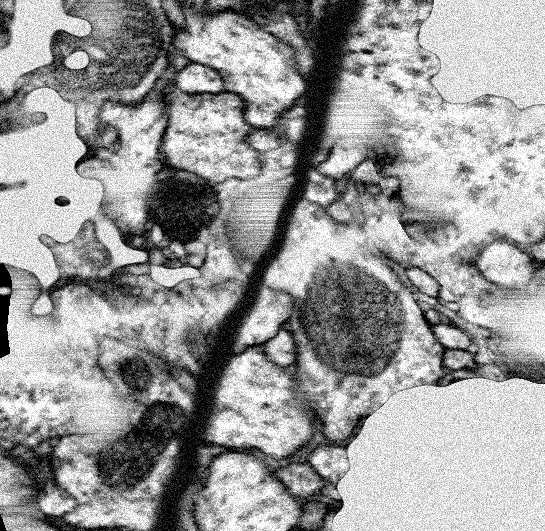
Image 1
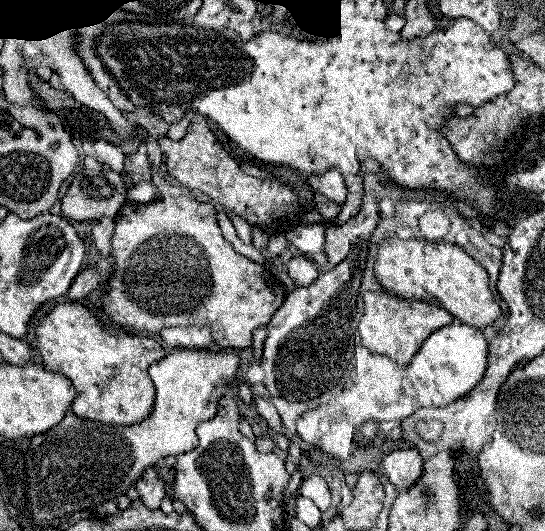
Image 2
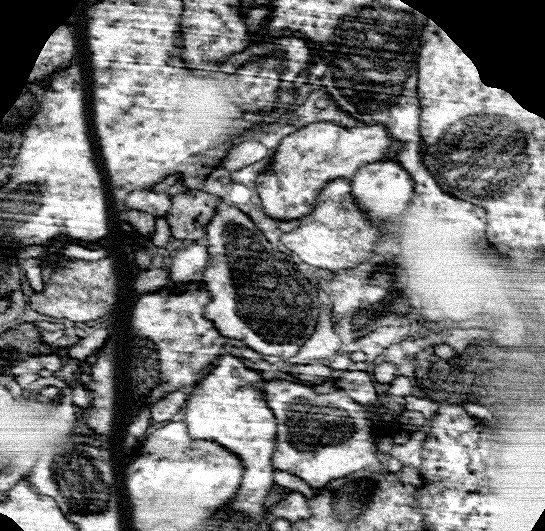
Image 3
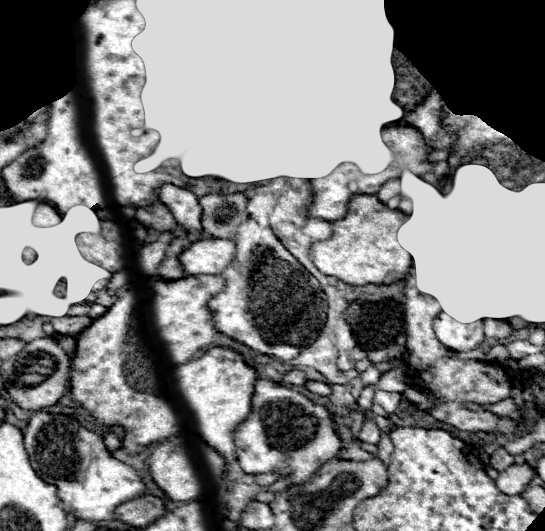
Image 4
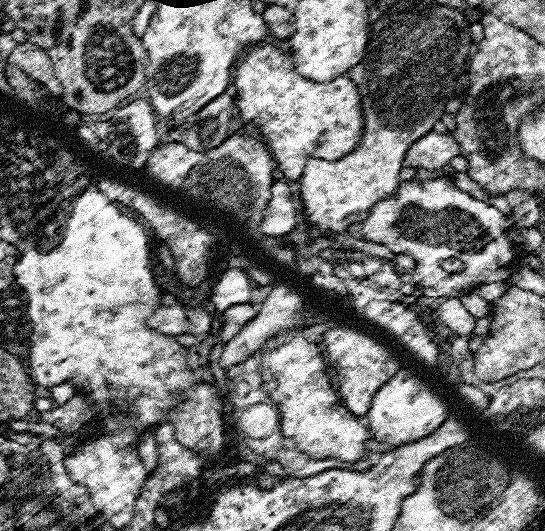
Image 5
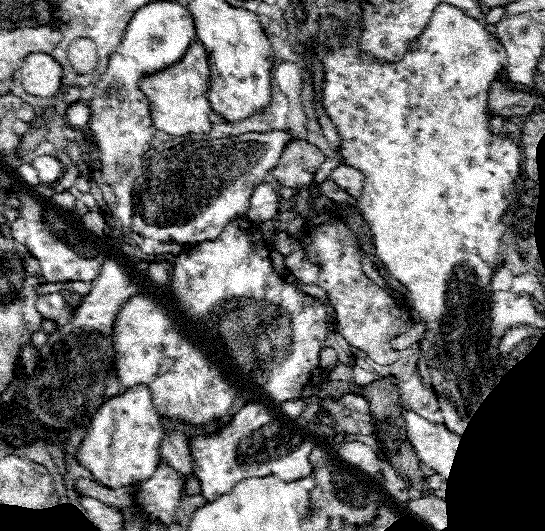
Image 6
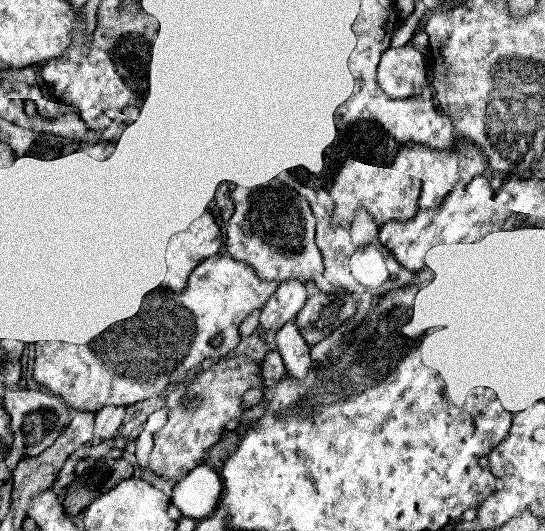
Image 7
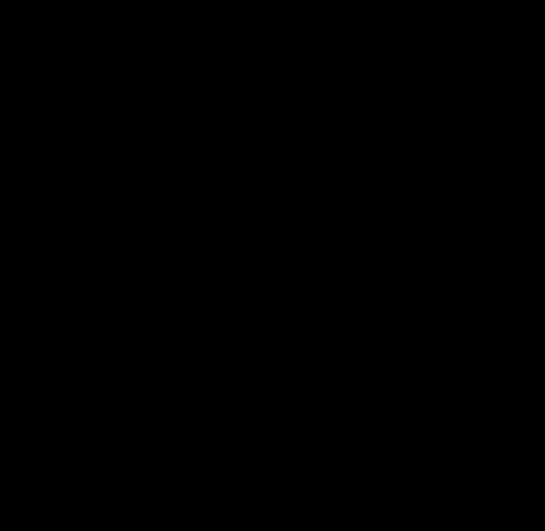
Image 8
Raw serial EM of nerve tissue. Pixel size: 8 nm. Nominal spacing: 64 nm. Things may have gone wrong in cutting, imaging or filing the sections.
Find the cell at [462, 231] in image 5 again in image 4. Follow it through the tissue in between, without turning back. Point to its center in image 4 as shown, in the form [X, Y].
[285, 432]

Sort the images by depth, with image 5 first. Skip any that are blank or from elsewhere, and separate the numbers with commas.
5, 2, 6, 3, 4, 1, 7

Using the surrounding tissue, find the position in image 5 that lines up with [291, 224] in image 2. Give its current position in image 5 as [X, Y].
[216, 269]

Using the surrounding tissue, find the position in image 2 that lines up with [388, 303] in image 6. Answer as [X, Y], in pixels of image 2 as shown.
[212, 142]

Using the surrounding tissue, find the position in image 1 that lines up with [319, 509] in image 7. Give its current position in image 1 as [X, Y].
[519, 140]

